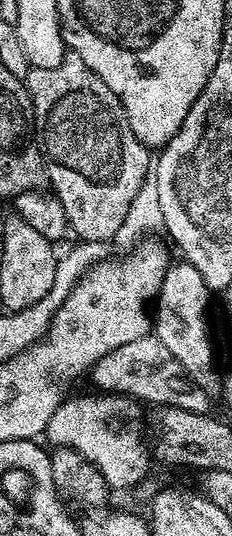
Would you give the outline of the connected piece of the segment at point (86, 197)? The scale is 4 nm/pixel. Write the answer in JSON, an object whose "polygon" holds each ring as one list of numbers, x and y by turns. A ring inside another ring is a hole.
{"polygon":[[67,56,57,68,33,68,27,73,25,85,41,131,47,181,55,197,61,200,61,208,65,208,70,233,85,242,110,243,118,235,141,184,148,181,153,166,152,155,147,155,148,147,133,136,133,128,129,128,125,108,117,96,81,59]]}

